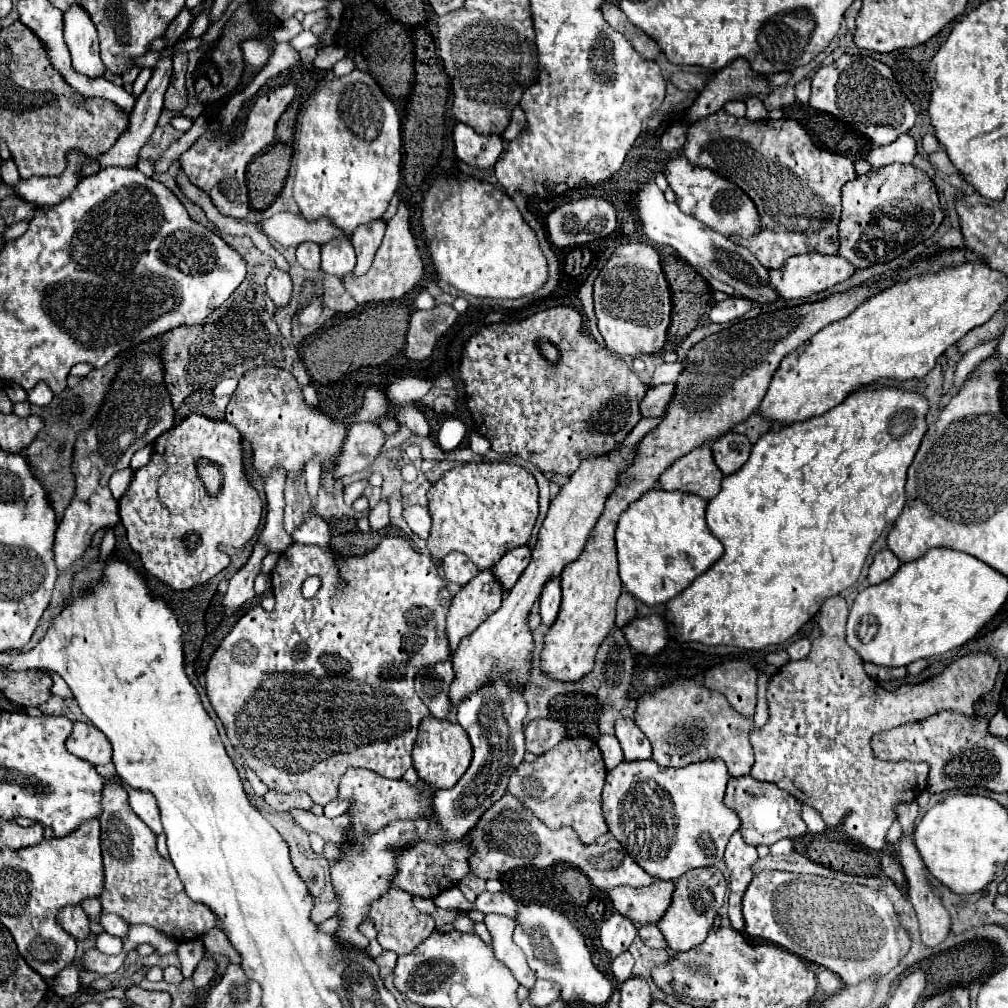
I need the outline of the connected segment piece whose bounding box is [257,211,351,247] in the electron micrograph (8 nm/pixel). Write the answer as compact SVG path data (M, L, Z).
M281 211L275 213L273 217L259 221L257 227L271 237L275 243L281 247L297 247L305 241L313 243L327 243L335 237L345 237L351 239L347 233L343 233L339 227L333 225L331 219L319 219L319 221L307 221L303 219L301 213L289 213Z

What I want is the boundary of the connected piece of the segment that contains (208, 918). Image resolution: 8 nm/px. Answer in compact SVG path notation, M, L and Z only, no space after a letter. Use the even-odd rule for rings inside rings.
M117 775L105 779L101 793L103 811L99 815L101 823L101 849L105 865L105 889L99 897L101 913L121 915L129 925L147 923L179 941L189 941L201 937L211 927L219 927L215 915L201 903L187 897L179 875L169 859L163 859L155 849L155 833L131 813L127 791Z

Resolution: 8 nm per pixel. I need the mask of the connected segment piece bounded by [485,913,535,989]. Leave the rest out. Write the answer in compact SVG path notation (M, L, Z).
M491 913L485 917L485 925L493 937L495 957L501 959L511 969L511 973L523 987L531 989L535 985L535 975L531 973L531 969L523 957L523 951L513 943L513 929L515 929L513 919Z

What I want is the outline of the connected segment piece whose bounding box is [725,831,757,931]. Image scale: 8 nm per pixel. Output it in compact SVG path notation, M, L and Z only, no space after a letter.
M735 831L727 843L725 849L725 865L731 869L731 893L729 893L729 919L731 927L737 931L743 931L743 915L741 915L741 897L755 877L753 873L753 863L757 861L757 849L747 845L741 839L741 833Z

